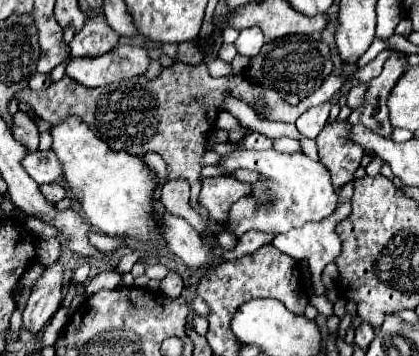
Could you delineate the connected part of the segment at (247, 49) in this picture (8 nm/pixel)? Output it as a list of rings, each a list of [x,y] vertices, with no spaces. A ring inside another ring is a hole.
[[[255,26],[241,30],[241,32],[239,32],[239,38],[235,40],[237,52],[243,54],[243,56],[249,56],[249,58],[257,56],[263,44],[265,44],[263,32],[261,32],[261,28],[255,28]]]

